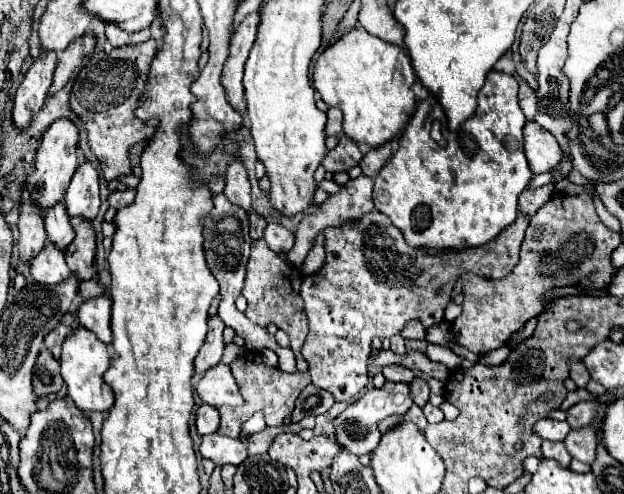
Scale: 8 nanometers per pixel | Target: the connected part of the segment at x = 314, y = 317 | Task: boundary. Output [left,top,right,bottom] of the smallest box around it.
[300,210,530,402]

